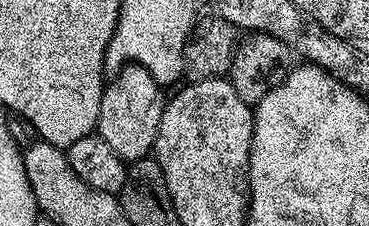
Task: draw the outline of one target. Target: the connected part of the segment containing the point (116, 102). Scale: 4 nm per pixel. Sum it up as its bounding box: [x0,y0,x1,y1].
[95,63,166,162]

